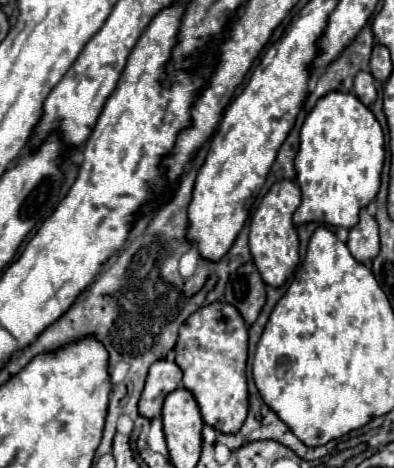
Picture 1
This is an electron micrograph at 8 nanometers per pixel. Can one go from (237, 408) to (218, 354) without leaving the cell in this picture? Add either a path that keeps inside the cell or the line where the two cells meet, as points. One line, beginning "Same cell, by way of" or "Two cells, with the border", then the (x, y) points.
Same cell, by way of (226, 409)

